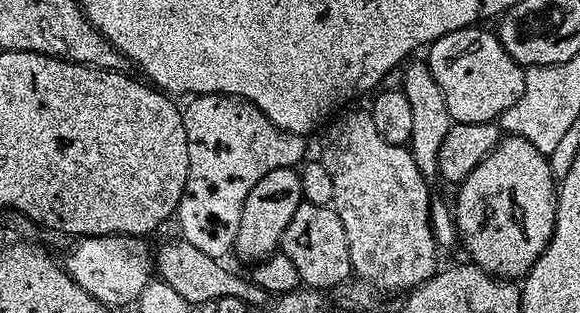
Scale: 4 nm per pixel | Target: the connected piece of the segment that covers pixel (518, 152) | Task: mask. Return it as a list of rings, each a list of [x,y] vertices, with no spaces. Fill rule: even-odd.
[[[506,136],[492,148],[492,152],[457,187],[458,199],[452,202],[454,223],[458,225],[460,246],[470,253],[473,265],[503,280],[518,280],[532,269],[536,260],[546,250],[554,231],[558,191],[556,179],[550,170],[550,159],[528,140]]]

